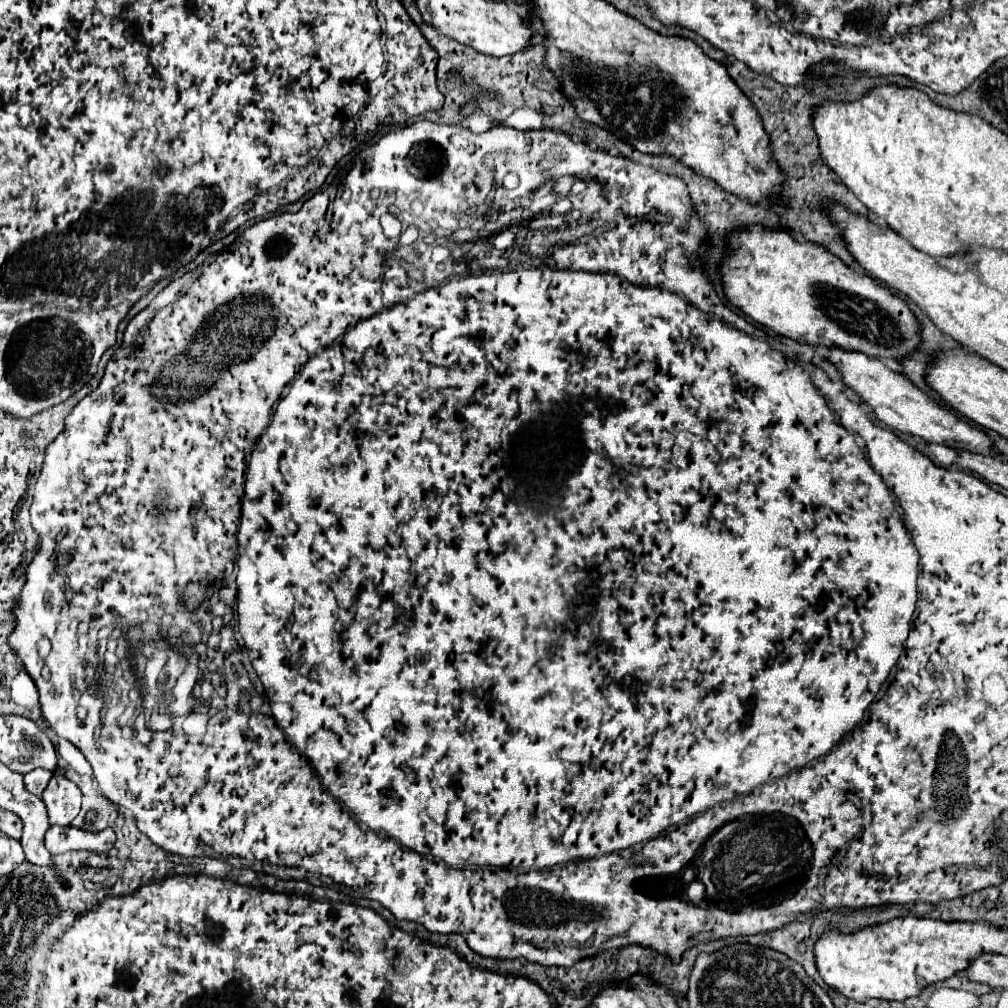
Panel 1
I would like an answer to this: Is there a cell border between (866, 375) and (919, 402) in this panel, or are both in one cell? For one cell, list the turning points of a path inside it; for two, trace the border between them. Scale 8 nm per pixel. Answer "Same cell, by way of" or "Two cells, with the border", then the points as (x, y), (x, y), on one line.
Same cell, by way of (865, 377)

